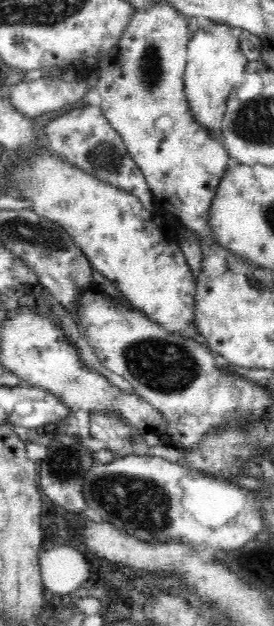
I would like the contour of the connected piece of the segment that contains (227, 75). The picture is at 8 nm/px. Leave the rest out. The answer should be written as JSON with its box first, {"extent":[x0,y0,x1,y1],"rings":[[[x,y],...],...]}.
{"extent":[183,22,247,134],"rings":[[[211,22],[194,33],[187,45],[187,64],[183,75],[184,93],[194,120],[209,131],[221,134],[226,111],[227,89],[240,81],[247,59],[241,51],[239,39],[230,32],[226,23]]]}

